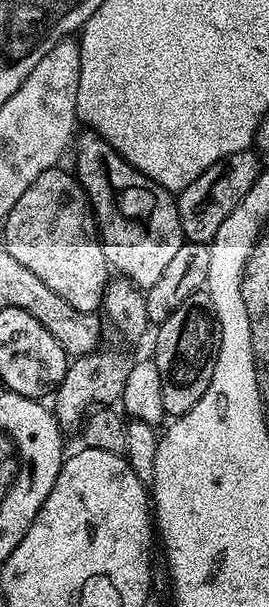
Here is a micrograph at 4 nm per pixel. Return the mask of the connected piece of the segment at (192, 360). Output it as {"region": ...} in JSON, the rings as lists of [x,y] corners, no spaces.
{"region":[[[202,289],[194,296],[189,296],[182,303],[182,308],[170,316],[170,320],[159,323],[156,334],[156,355],[154,361],[158,376],[162,376],[162,404],[165,415],[179,416],[190,412],[202,392],[210,388],[214,376],[214,364],[218,364],[220,351],[220,321],[214,308],[214,300]]]}

